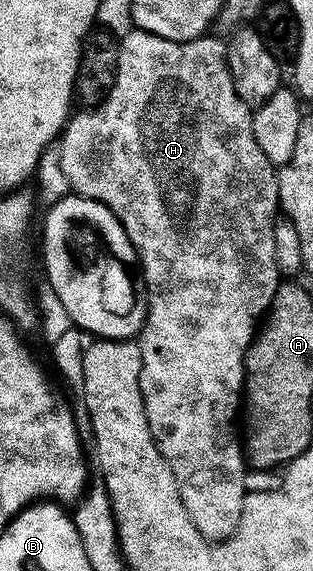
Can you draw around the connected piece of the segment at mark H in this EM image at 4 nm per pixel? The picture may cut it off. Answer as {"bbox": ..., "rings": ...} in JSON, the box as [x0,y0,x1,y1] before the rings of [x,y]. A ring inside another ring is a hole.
{"bbox":[60,30,280,542],"rings":[[[131,30],[121,37],[118,49],[118,73],[112,90],[101,104],[89,110],[78,110],[66,121],[60,137],[60,156],[64,174],[71,189],[77,195],[99,200],[115,218],[122,223],[132,246],[138,255],[142,282],[146,285],[146,320],[142,323],[140,343],[142,346],[142,369],[140,370],[140,394],[152,430],[164,459],[167,460],[180,490],[181,501],[197,532],[208,540],[221,542],[231,536],[240,522],[245,496],[244,478],[248,471],[241,441],[234,437],[234,420],[240,410],[239,400],[244,392],[244,365],[250,341],[256,335],[260,321],[265,317],[274,295],[278,293],[280,273],[276,266],[276,242],[274,221],[279,219],[278,173],[275,165],[264,158],[264,150],[256,146],[252,134],[251,105],[245,104],[234,85],[230,64],[226,61],[227,45],[217,40],[214,34],[198,37],[188,42],[172,42],[151,32]]]}

